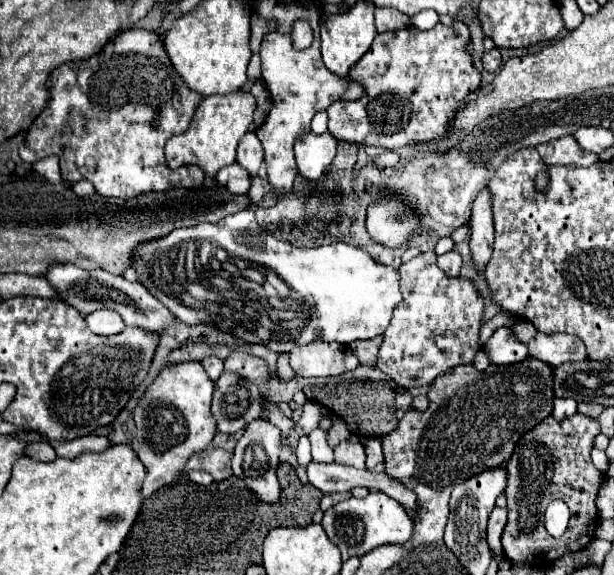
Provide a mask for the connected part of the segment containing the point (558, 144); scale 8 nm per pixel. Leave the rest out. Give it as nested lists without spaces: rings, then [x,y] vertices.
[[[562,136],[558,140],[546,142],[546,144],[538,144],[536,146],[538,154],[542,156],[544,164],[548,166],[590,166],[594,162],[598,162],[598,156],[592,152],[586,152],[582,148],[578,148],[578,142],[574,140],[574,136]]]

